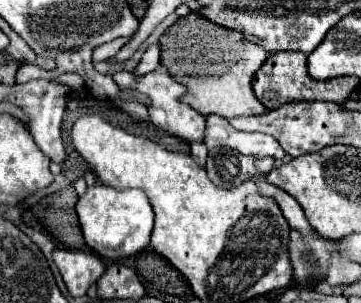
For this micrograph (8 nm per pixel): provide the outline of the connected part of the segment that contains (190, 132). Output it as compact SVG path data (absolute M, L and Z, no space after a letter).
M158 66L154 72L148 72L144 76L136 76L134 72L116 72L112 78L122 90L134 90L134 92L140 92L150 98L150 104L146 108L150 114L150 122L156 128L162 128L168 134L180 136L184 140L202 140L204 138L206 118L200 112L196 112L192 106L188 106L180 100L186 94L186 86L176 82L176 78L164 66Z

